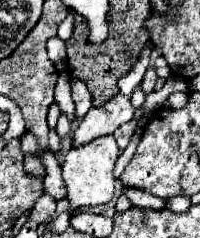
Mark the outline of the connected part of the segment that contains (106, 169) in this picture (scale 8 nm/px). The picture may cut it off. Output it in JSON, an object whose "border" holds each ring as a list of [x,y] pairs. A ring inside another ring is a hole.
{"border":[[[102,136],[96,138],[94,142],[76,148],[74,152],[66,154],[66,160],[62,164],[62,178],[66,184],[66,192],[68,192],[68,202],[70,208],[76,210],[80,206],[98,206],[98,204],[106,204],[112,194],[114,194],[114,162],[118,158],[120,150],[116,146],[114,136]]]}

